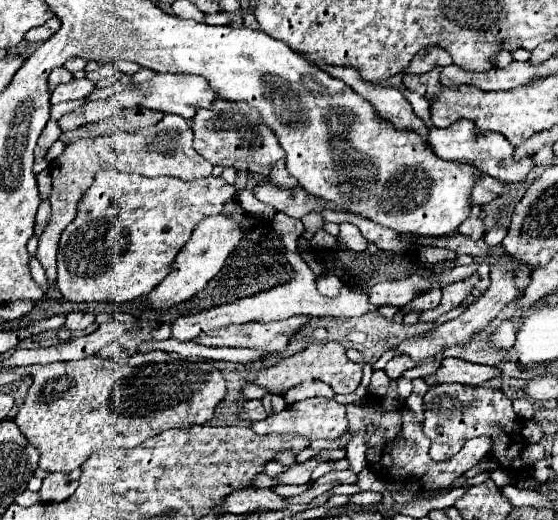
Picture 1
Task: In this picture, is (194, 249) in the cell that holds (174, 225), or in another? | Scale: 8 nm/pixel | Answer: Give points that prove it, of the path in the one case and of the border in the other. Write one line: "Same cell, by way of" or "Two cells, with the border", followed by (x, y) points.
Two cells, with the border (156, 288), (156, 285), (159, 285), (168, 276), (176, 255), (190, 240), (195, 226), (206, 217), (222, 212)

